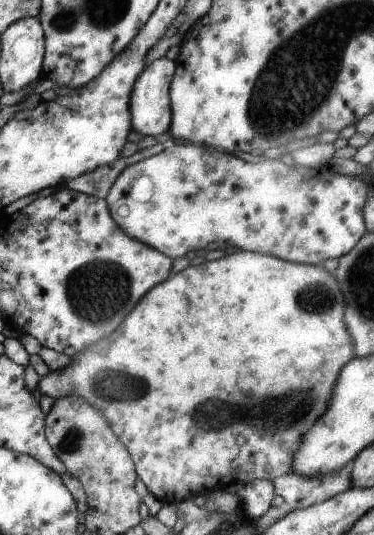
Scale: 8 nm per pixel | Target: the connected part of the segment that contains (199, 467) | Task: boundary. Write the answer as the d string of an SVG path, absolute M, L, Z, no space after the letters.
M254 251L234 252L200 266L188 266L176 276L156 286L138 302L134 314L122 320L108 336L100 338L96 344L88 346L84 352L70 358L70 363L60 369L39 377L38 390L50 398L60 398L66 394L76 394L84 398L90 406L100 410L110 423L110 430L129 450L134 466L137 466L138 478L147 491L161 503L179 503L183 499L192 499L214 490L223 490L234 482L254 481L255 479L274 480L292 468L294 452L302 445L302 436L310 426L322 416L332 396L332 390L341 369L353 358L352 340L346 332L344 314L344 296L336 278L322 265L304 265L291 263L273 256Z

